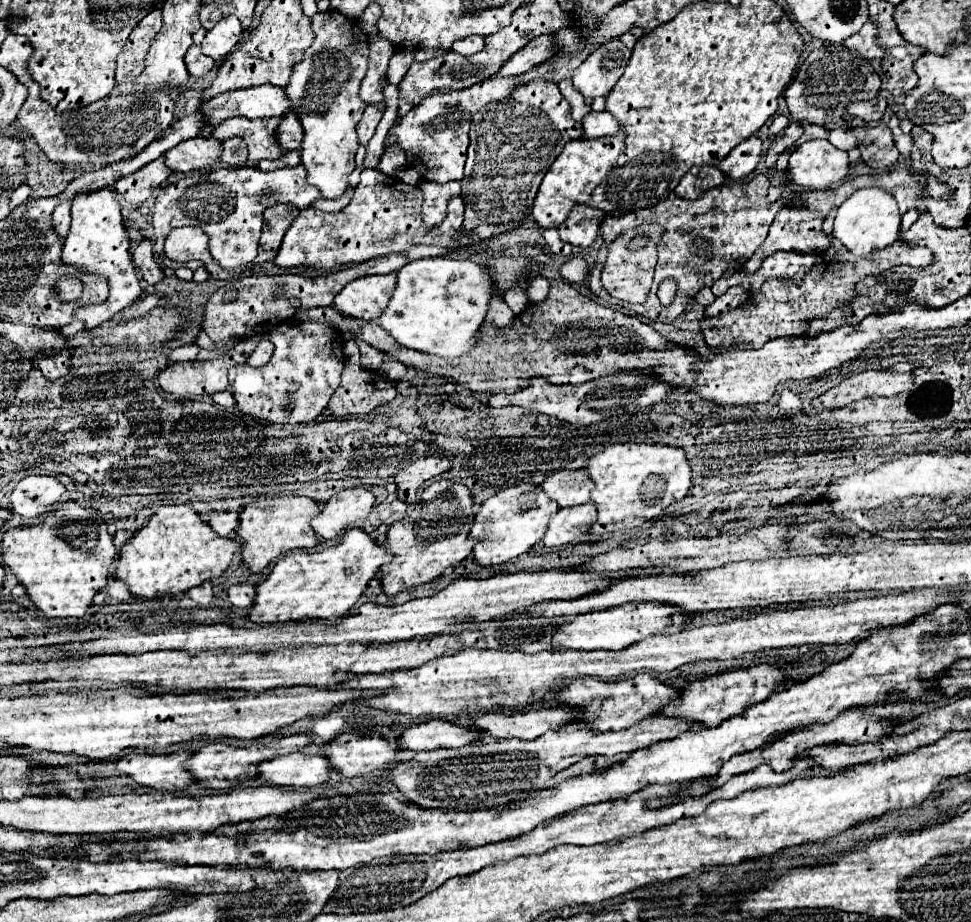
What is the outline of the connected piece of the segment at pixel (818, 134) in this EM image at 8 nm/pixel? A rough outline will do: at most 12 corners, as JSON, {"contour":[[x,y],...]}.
{"contour":[[817,124],[807,126],[795,144],[829,138],[829,130]]}

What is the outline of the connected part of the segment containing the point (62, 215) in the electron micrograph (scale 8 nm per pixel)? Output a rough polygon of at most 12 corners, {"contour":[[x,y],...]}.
{"contour":[[71,200],[61,202],[53,212],[53,228],[61,238],[71,224]]}

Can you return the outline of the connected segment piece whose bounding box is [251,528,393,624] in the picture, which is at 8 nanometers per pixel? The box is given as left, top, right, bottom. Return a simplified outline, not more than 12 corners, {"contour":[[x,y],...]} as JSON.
{"contour":[[361,528],[289,552],[251,620],[341,618],[393,554]]}

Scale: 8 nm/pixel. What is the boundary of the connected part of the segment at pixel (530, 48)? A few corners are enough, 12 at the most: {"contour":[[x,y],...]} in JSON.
{"contour":[[537,36],[495,76],[517,76],[555,54],[555,36]]}

